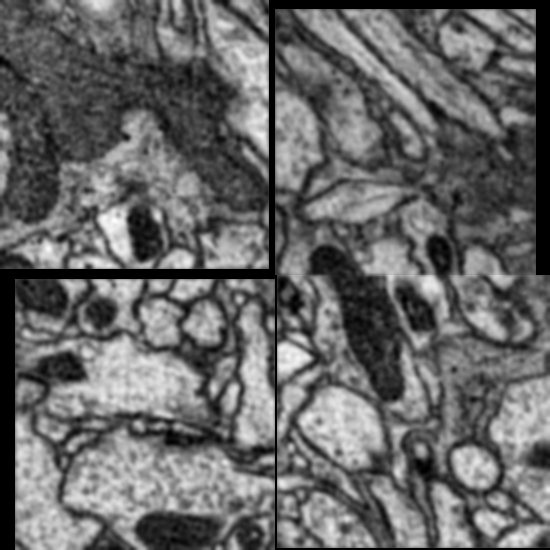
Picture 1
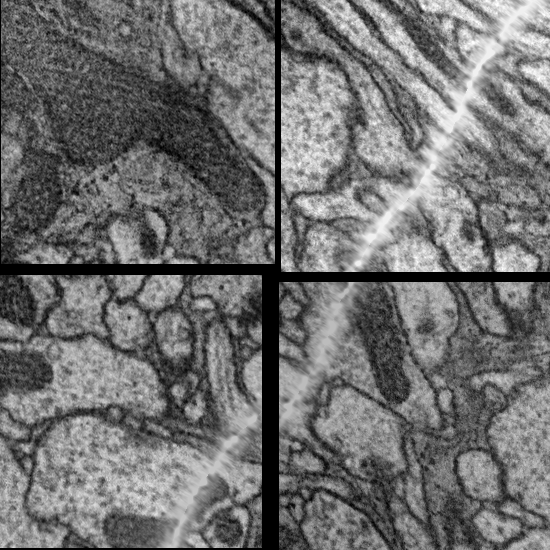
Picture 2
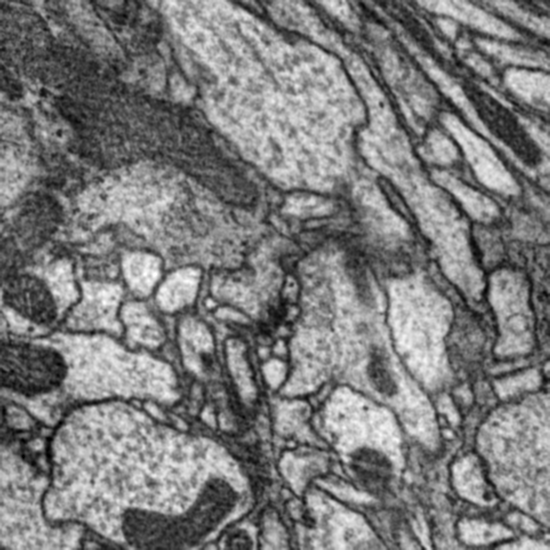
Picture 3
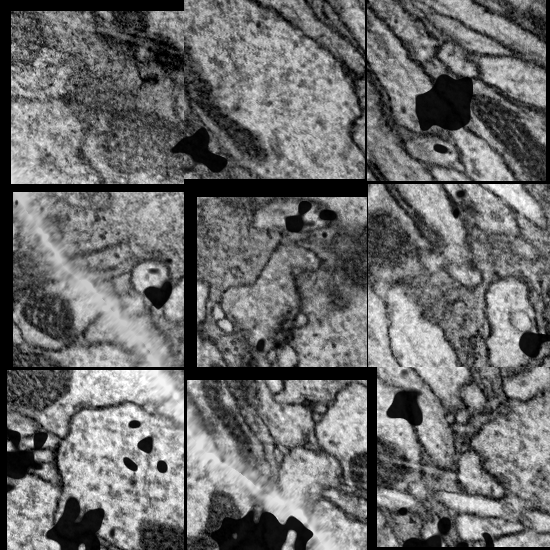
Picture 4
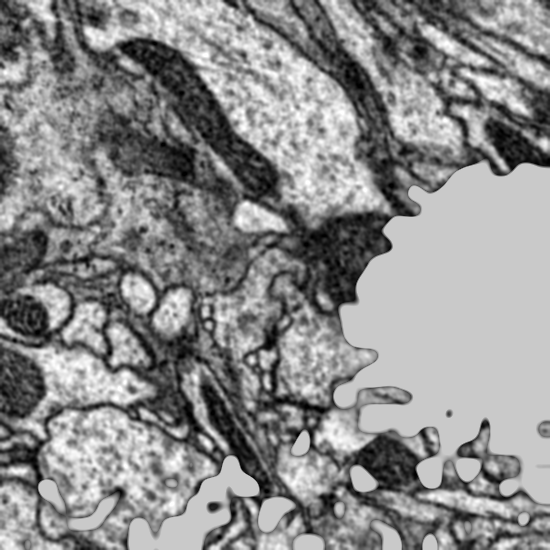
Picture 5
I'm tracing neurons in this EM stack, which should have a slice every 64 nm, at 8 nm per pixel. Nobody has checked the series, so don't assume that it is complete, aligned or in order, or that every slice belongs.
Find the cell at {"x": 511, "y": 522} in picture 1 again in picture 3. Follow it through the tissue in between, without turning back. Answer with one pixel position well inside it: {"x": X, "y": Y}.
{"x": 472, "y": 532}

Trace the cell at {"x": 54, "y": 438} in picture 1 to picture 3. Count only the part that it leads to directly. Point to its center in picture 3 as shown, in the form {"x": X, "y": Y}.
{"x": 15, "y": 419}

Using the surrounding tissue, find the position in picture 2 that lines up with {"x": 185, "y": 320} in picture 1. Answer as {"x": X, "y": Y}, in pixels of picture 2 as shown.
{"x": 152, "y": 321}

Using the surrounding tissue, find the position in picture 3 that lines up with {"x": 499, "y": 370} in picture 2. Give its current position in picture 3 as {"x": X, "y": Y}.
{"x": 491, "y": 370}

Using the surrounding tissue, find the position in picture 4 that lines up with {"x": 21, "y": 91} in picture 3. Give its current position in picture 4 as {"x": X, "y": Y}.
{"x": 27, "y": 97}

